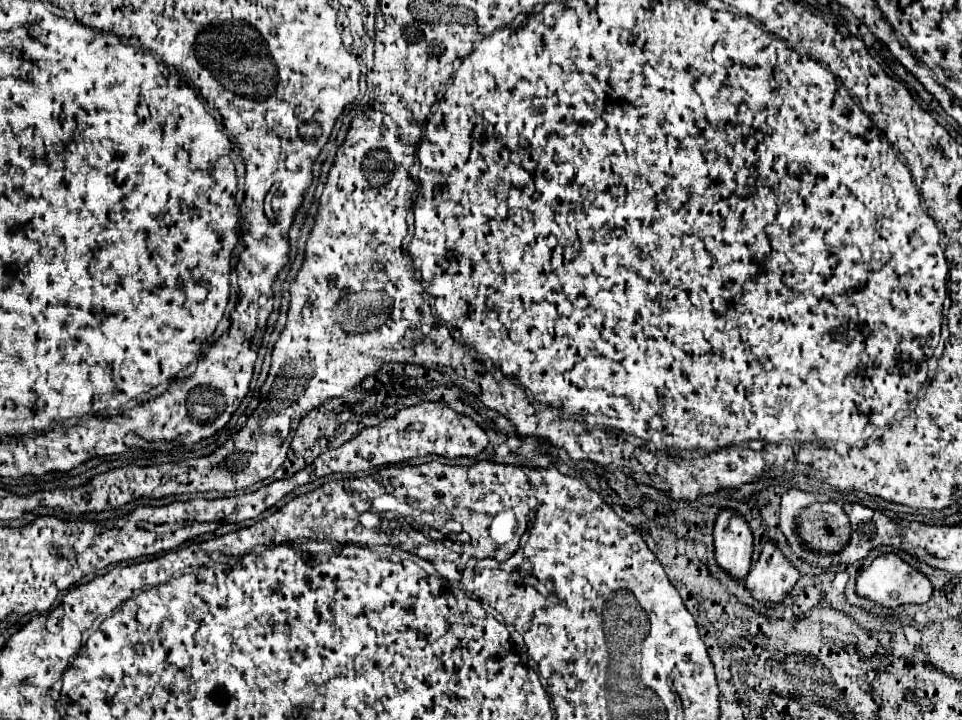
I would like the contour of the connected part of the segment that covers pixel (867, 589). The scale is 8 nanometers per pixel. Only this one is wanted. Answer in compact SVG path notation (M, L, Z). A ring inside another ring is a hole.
M883 553L857 577L857 593L867 597L871 603L895 609L905 603L927 603L933 595L933 585L925 573L905 563L899 555Z

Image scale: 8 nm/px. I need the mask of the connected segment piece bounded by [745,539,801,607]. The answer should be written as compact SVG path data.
M767 539L763 551L747 575L747 589L755 599L775 607L799 579L799 569L783 555L773 539Z

